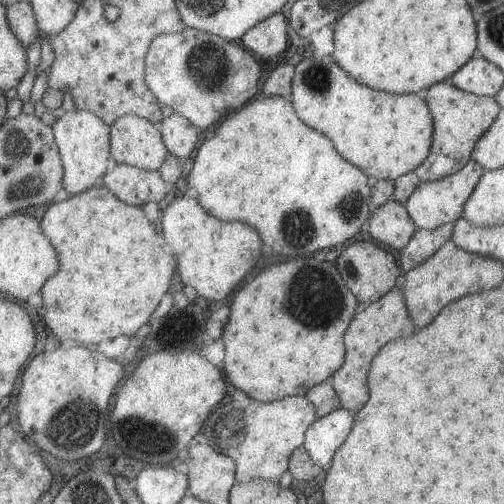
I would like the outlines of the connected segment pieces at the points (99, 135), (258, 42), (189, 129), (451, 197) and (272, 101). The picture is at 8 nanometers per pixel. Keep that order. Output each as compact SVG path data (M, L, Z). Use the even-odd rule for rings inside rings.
M75 108L74 111L67 111L64 115L59 117L53 126L62 159L64 162L64 188L71 194L76 195L83 191L89 190L101 184L101 179L109 172L113 166L112 162L112 128L101 120L98 114L93 111L81 110Z
M274 14L252 28L241 40L261 60L271 60L289 51L289 19L283 14Z
M173 112L159 123L170 153L187 159L199 146L201 129L197 128L186 116Z
M474 158L462 171L436 181L422 181L407 201L406 207L419 229L433 230L445 223L456 223L464 216L467 201L481 182L484 166Z
M274 96L264 98L262 101L254 101L247 108L241 109L239 116L228 118L220 124L215 135L208 140L205 140L199 147L194 166L189 173L189 186L195 188L198 192L197 199L213 216L219 217L224 221L241 221L251 226L254 226L261 233L263 232L263 242L267 249L275 250L273 254L283 254L283 256L307 256L313 254L317 250L325 250L325 248L333 248L337 244L347 242L349 238L357 236L362 229L366 229L373 214L371 213L372 202L372 178L358 166L355 166L342 153L338 151L334 140L322 132L311 128L305 124L298 115L298 109L291 101L284 99L282 96Z

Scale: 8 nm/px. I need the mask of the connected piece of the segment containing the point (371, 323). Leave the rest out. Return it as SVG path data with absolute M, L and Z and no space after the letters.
M393 287L382 299L355 315L346 332L346 363L331 378L343 407L355 415L365 407L370 400L370 370L374 358L387 343L413 336L413 330L419 329L409 312L403 288Z

